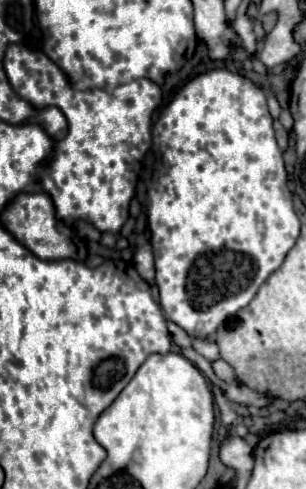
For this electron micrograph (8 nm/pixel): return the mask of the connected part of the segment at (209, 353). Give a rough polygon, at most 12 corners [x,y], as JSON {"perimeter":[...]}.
{"perimeter":[[194,339],[192,349],[210,363],[220,359],[212,339]]}

